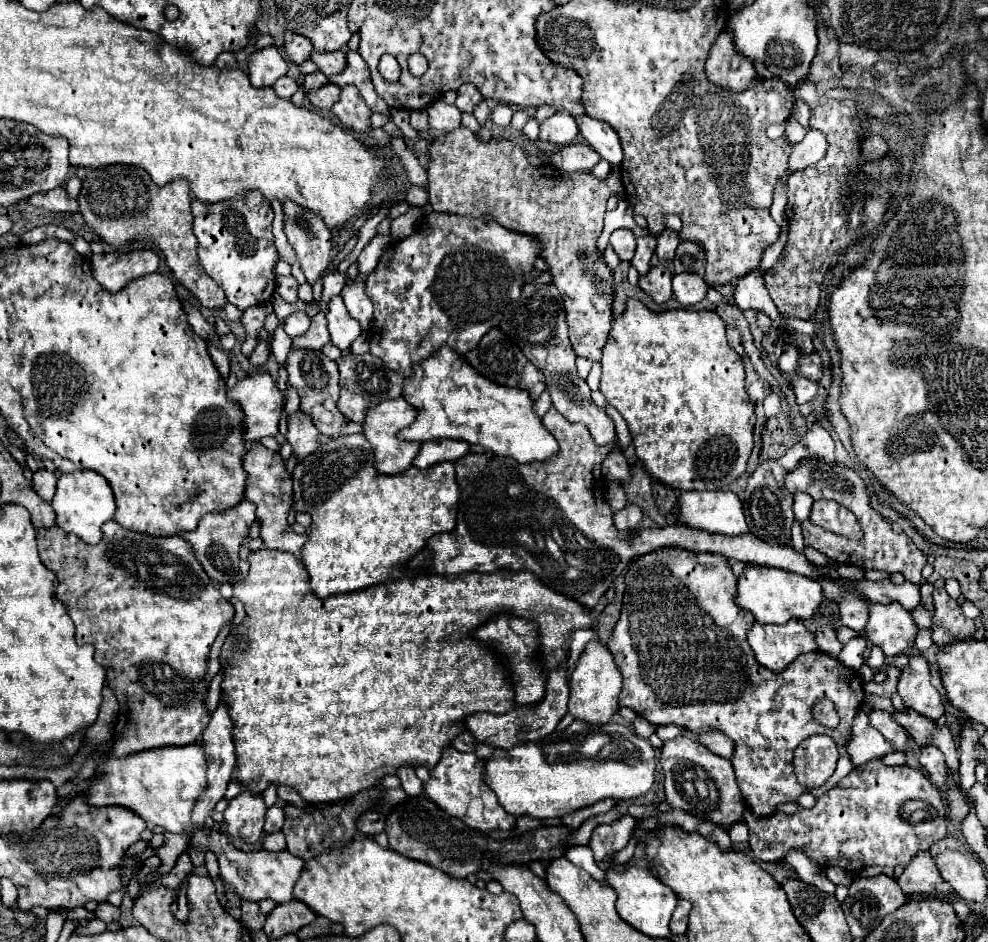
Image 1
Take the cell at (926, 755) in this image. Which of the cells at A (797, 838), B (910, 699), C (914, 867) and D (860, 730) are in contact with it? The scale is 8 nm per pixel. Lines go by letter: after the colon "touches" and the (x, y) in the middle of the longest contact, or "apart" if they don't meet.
A: touches (932, 781)
B: apart
C: apart
D: apart

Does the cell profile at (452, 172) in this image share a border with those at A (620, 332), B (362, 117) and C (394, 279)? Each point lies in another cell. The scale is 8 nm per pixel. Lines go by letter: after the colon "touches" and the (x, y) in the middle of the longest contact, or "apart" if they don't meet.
A: touches (606, 339)
B: apart
C: touches (498, 222)

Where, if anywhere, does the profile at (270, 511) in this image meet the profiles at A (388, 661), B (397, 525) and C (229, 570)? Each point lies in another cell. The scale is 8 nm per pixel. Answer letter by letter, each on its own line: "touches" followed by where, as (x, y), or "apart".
A: touches (283, 551)
B: touches (292, 493)
C: touches (255, 506)

